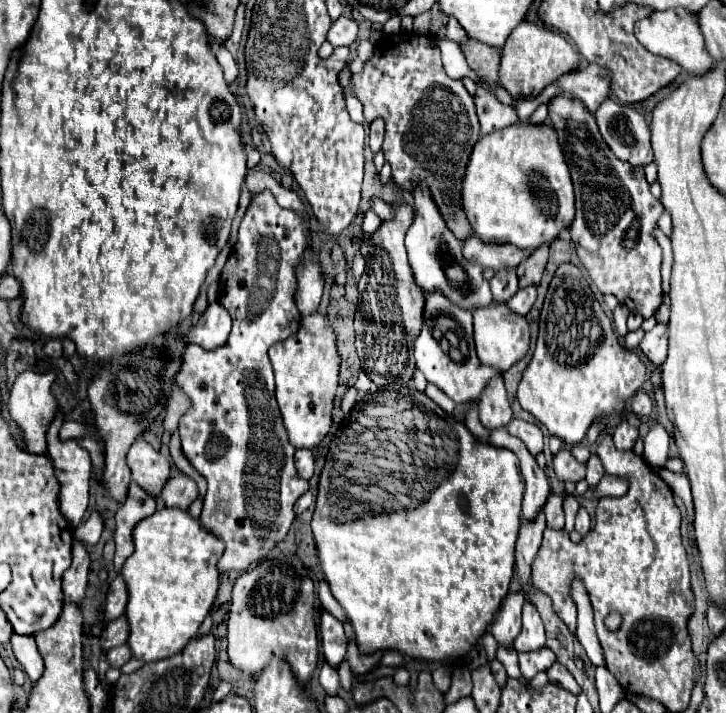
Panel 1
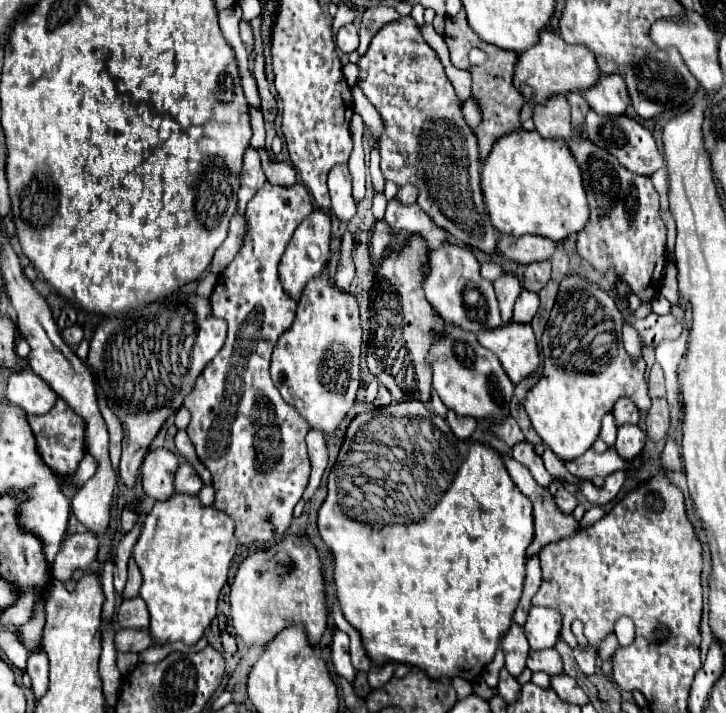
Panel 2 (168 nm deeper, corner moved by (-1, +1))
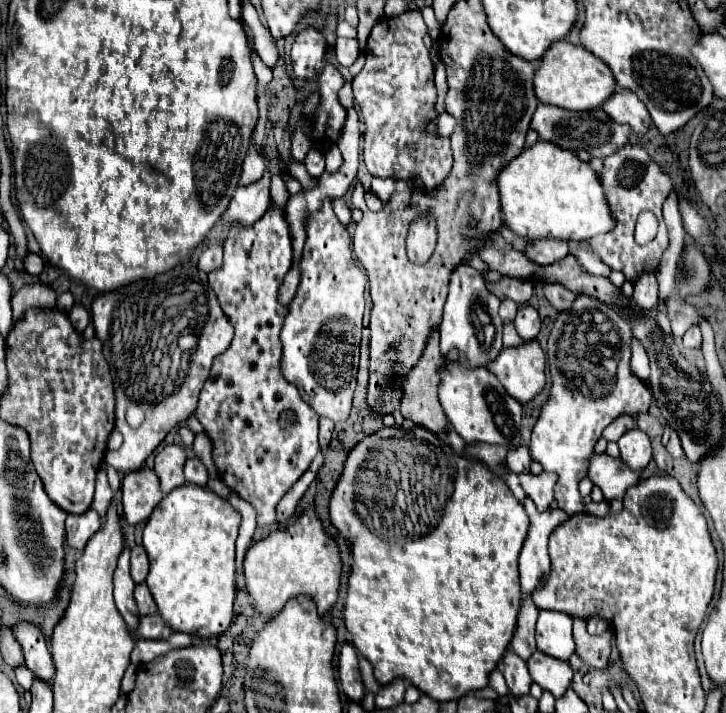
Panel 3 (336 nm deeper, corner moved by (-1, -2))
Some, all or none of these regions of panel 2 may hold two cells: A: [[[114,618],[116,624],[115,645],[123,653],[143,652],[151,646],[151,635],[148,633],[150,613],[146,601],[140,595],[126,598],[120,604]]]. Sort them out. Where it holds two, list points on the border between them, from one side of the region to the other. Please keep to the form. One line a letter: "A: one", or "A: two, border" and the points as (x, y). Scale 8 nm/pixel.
A: two, border (116, 629), (132, 628), (147, 629)

